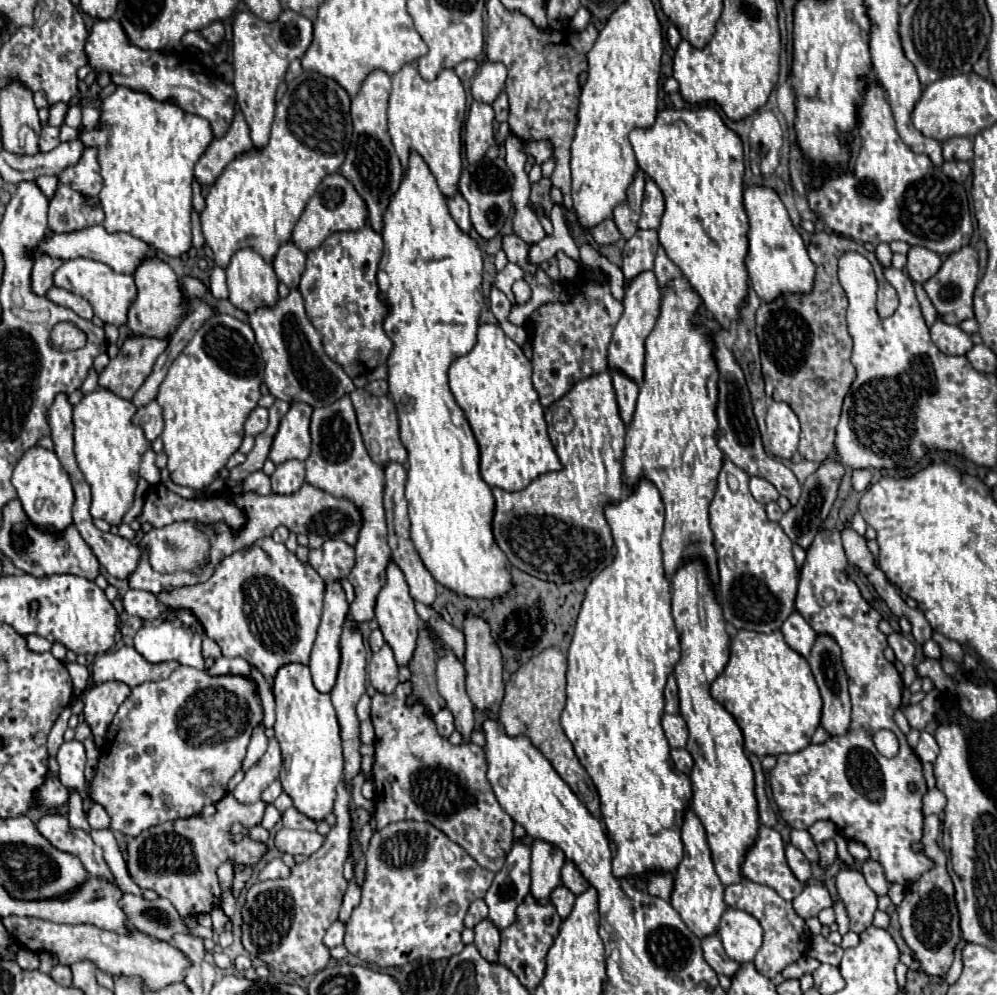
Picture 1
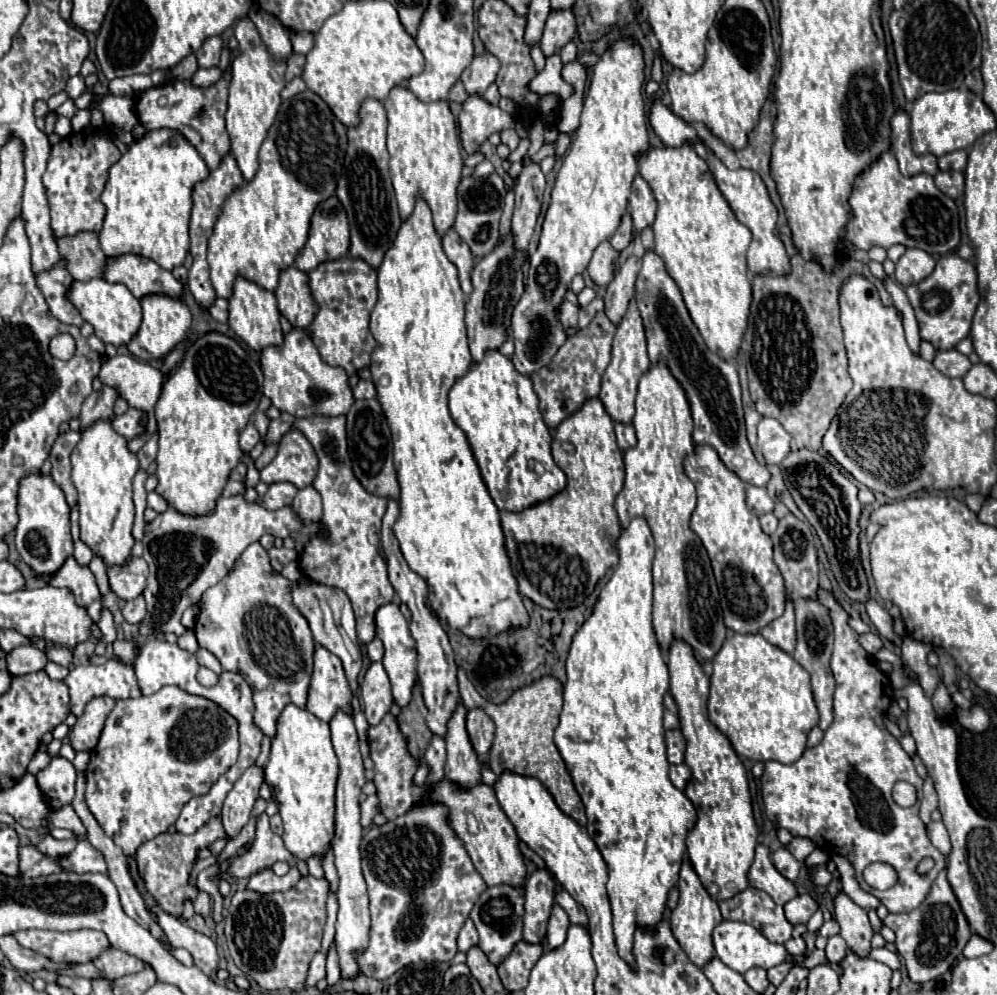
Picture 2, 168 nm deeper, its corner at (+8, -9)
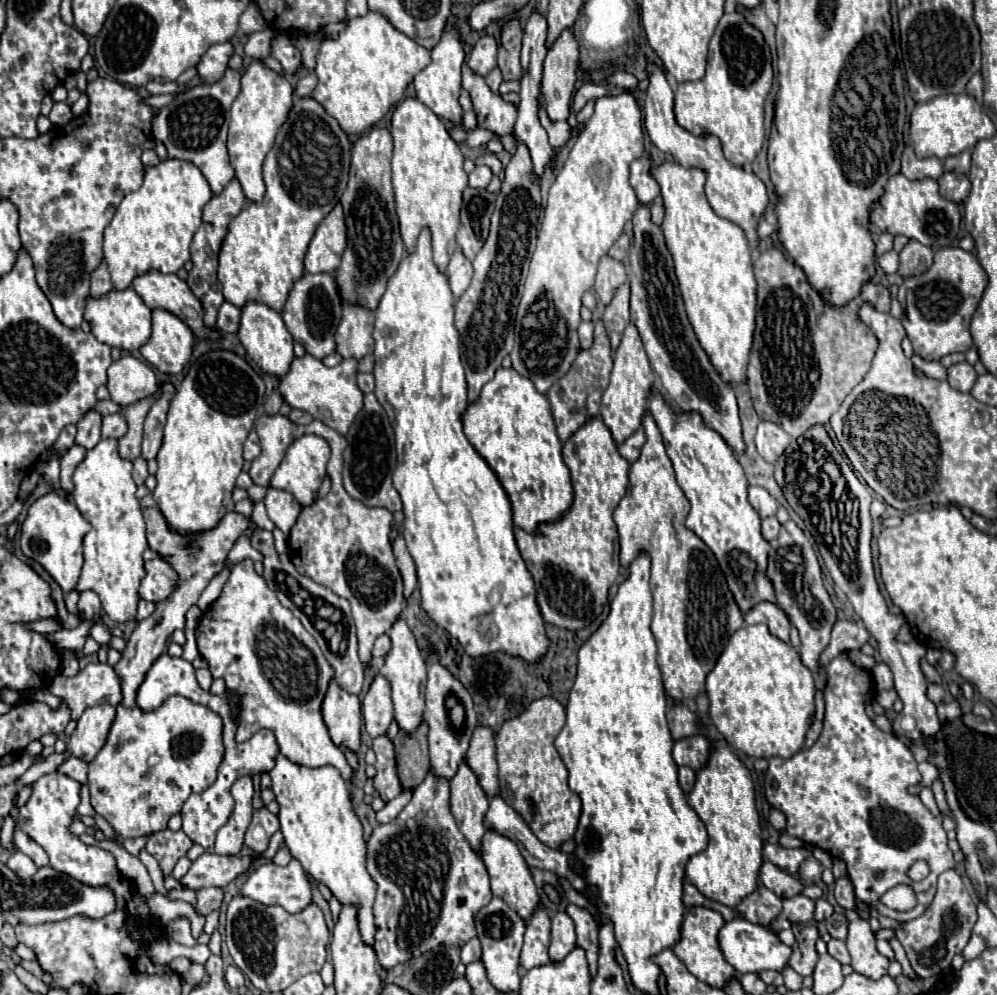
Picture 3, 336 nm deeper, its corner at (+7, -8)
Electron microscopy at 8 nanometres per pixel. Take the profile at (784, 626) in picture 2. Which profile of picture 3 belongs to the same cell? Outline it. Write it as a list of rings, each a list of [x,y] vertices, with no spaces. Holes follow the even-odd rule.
[[[758,602],[754,608],[750,608],[750,612],[744,614],[744,620],[746,620],[746,624],[764,622],[774,636],[778,636],[780,640],[788,642],[790,622],[788,622],[786,614],[772,602]]]

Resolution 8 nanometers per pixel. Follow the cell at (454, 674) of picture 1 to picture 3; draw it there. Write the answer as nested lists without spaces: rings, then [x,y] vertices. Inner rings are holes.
[[[460,764],[456,776],[450,780],[450,806],[452,806],[452,816],[472,846],[478,854],[482,852],[482,838],[486,834],[484,828],[484,814],[490,804],[488,796],[478,784],[476,774],[468,768],[468,764]]]

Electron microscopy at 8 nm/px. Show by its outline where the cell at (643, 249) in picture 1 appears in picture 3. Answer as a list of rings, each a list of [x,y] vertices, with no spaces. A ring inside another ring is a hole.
[[[622,284],[616,290],[614,300],[604,310],[604,316],[602,316],[604,328],[606,328],[608,338],[610,338],[612,352],[616,352],[616,348],[618,348],[620,340],[622,340],[622,332],[630,324],[630,306],[628,306],[628,300],[630,300],[630,286]]]

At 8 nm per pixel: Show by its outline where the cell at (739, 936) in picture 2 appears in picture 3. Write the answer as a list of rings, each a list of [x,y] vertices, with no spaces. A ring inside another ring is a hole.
[[[734,918],[724,924],[724,928],[720,930],[720,948],[726,956],[726,960],[738,970],[738,974],[760,972],[760,970],[782,972],[788,966],[788,960],[792,954],[792,948],[786,946],[778,938],[778,934],[774,934],[772,930],[768,930],[760,924],[752,924],[744,918]]]

